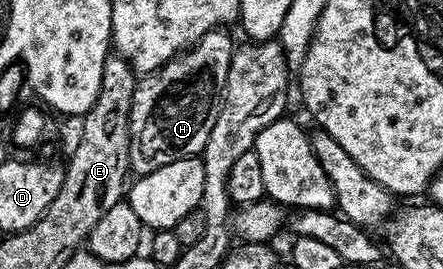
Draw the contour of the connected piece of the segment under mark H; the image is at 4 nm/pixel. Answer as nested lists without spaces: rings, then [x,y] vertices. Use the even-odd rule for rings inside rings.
[[[225,33],[203,35],[196,45],[138,80],[129,116],[129,167],[134,174],[150,173],[205,150],[207,135],[211,135],[219,115],[235,48],[235,41]]]

